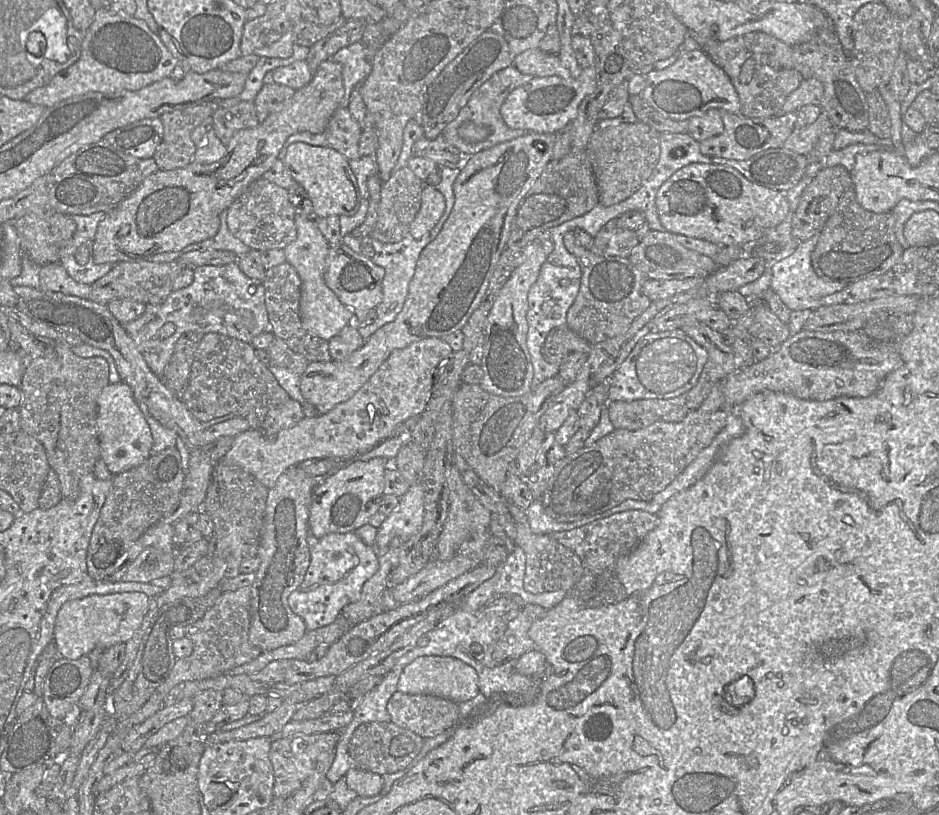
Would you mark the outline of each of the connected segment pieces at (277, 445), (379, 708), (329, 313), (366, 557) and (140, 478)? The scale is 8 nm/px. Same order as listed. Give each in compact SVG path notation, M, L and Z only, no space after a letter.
M437 337L424 338L405 348L396 349L369 380L345 402L337 404L327 413L304 417L293 427L279 432L274 440L269 440L259 429L240 433L234 438L229 452L219 462L244 469L268 489L274 487L278 478L289 467L306 460L334 458L342 463L350 462L393 436L397 428L408 418L422 415L431 396L436 369L443 365L452 353L451 347Z
M516 547L515 550L508 555L506 561L497 567L495 575L485 581L473 592L465 596L459 603L455 612L440 622L436 628L425 634L418 645L401 657L394 668L386 674L382 682L374 687L371 691L364 695L363 700L354 711L353 720L342 730L340 735L346 735L346 740L352 736L354 731L362 724L367 722L391 722L391 716L387 710L387 705L391 697L398 690L398 683L405 668L414 660L422 656L443 656L460 659L473 667L479 677L479 687L482 694L488 699L494 694L501 695L517 695L518 703L531 703L538 695L538 690L542 677L529 677L520 674L515 669L515 663L526 652L533 650L535 645L531 640L528 631L532 624L532 619L528 617L523 608L527 604L537 604L549 610L561 602L569 592L565 590L547 591L542 593L531 593L524 588L524 577L526 570L526 557L521 547Z
M300 214L295 215L296 238L284 249L286 262L289 263L297 272L301 280L299 312L303 329L312 336L329 341L337 335L345 326L354 323L353 312L343 305L336 295L327 287L324 280L325 267L329 245L322 233L317 228L313 217L305 217Z
M308 525L307 543L310 565L301 585L289 595L288 604L303 619L307 630L315 630L333 623L344 607L360 600L364 584L379 569L379 556L354 531L316 538Z
M166 448L151 455L137 467L113 476L100 516L94 526L87 554L87 571L96 581L110 581L110 576L127 559L130 547L144 532L161 521L176 503L185 478L176 448Z

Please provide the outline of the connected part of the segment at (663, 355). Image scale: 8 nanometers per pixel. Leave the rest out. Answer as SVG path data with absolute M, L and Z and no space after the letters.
M682 329L652 331L641 338L608 381L608 401L671 399L691 390L708 360L707 351Z

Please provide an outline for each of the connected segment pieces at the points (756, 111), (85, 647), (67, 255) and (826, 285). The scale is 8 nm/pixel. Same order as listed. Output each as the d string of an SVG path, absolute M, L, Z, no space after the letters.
M749 32L726 41L708 41L708 57L730 78L740 100L740 114L747 118L780 116L786 98L803 80L793 69L786 69L792 48L764 32Z
M141 592L94 594L65 603L54 631L54 643L60 657L76 660L96 648L106 650L119 643L126 644L140 627L149 606L150 598Z
M105 212L91 215L71 215L76 230L70 242L61 250L59 263L75 281L92 285L105 276L115 264L94 262L93 246L99 223L104 220Z
M816 234L806 241L799 242L793 254L773 266L771 289L790 310L817 310L822 307L823 297L841 291L847 285L838 281L824 280L815 272L812 265L812 254L818 243L819 236L820 234Z

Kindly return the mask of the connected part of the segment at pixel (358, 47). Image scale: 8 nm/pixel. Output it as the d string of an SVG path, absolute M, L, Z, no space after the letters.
M361 42L340 49L330 59L342 66L344 96L340 102L340 107L347 108L350 100L349 94L359 82L364 81L369 76L372 62L368 62L365 45Z

